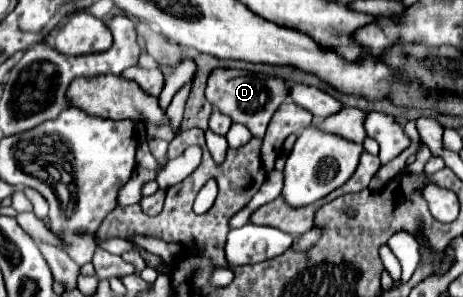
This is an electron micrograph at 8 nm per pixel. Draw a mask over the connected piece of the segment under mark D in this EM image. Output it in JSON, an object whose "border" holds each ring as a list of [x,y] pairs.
{"border":[[[216,68],[206,86],[206,100],[216,106],[220,112],[232,118],[232,122],[244,124],[252,136],[264,138],[266,126],[274,114],[274,110],[286,100],[288,88],[284,86],[282,78],[276,76],[264,76],[260,72],[248,72],[248,70],[234,70],[234,68]]]}

